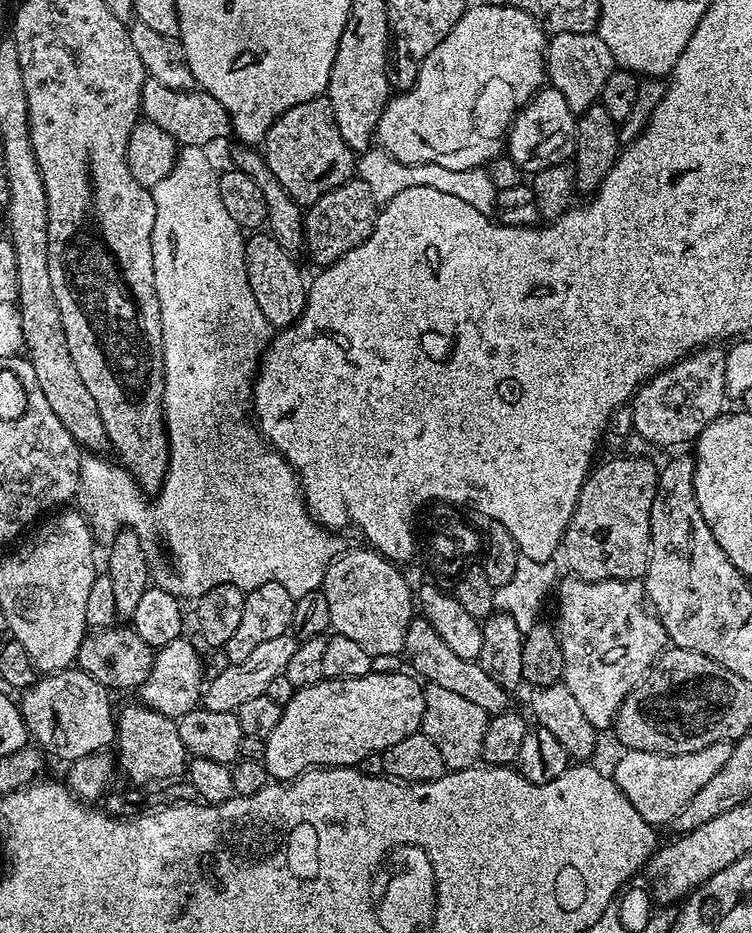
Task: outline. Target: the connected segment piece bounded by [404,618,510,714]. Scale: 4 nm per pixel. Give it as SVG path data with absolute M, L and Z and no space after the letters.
M423 618L412 620L406 630L404 652L406 656L412 659L413 669L411 668L411 671L417 677L446 686L446 690L454 690L454 694L459 694L462 698L466 698L468 702L474 702L478 706L482 706L490 714L509 711L509 689L501 686L476 660L467 660L458 654L454 654L454 650L450 650L450 646L446 646L446 642L442 642L438 630L432 628L432 623L429 620Z

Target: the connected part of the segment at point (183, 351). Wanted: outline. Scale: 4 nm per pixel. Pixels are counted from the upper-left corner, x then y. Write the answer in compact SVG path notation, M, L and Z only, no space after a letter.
M185 147L183 151L177 155L176 165L170 170L170 174L166 174L166 178L162 178L162 182L158 182L156 187L151 189L152 197L154 198L154 206L156 207L156 217L154 218L154 234L152 235L152 249L154 250L154 290L158 294L158 302L160 303L160 313L162 314L162 342L164 343L164 416L165 423L168 430L168 444L170 447L169 460L168 460L168 474L164 478L164 484L160 487L158 495L155 497L156 500L156 516L160 519L160 528L164 531L164 540L168 543L168 548L172 551L172 556L176 559L176 572L180 575L180 588L178 592L181 597L187 598L198 598L202 594L206 594L206 590L210 590L214 586L219 584L233 584L239 588L245 590L251 590L262 586L266 582L278 581L282 586L286 586L286 590L290 590L290 594L294 597L301 598L306 595L310 595L311 592L317 591L323 585L327 575L328 568L331 567L332 561L337 556L341 555L342 547L335 540L333 533L329 529L321 526L313 517L310 515L310 508L306 503L305 493L302 491L302 480L298 475L295 468L288 463L286 457L281 452L276 451L267 440L264 439L263 435L258 431L255 423L247 424L244 419L250 416L250 401L254 396L254 377L258 372L258 361L262 356L262 344L260 348L260 332L269 331L270 325L268 319L262 314L262 310L258 306L258 302L254 298L252 293L252 287L248 285L248 271L244 268L244 245L246 243L246 236L239 225L236 224L234 218L227 213L226 206L223 205L222 198L220 197L219 186L217 184L218 176L217 173L212 173L212 168L208 165L205 149L202 148L189 148Z

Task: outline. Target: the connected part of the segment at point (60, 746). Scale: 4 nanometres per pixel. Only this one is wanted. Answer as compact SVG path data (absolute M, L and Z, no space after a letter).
M78 666L63 668L60 672L50 672L41 675L39 679L29 683L28 687L23 689L21 696L24 697L19 697L18 703L22 718L28 727L29 737L49 757L57 756L65 762L81 760L84 756L91 756L94 752L105 751L109 747L107 744L116 740L118 720L114 715L114 708L112 712L112 700L108 697L111 696L109 689L103 684L90 678L90 674L86 674Z

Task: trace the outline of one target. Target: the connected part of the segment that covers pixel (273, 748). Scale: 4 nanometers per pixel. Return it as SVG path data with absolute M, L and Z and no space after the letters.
M373 670L362 677L323 679L314 686L298 688L294 698L283 705L278 726L263 741L262 763L273 781L287 782L301 776L310 768L350 768L363 765L367 756L382 754L402 738L410 738L421 731L424 723L424 688L415 675L403 676L400 672Z

